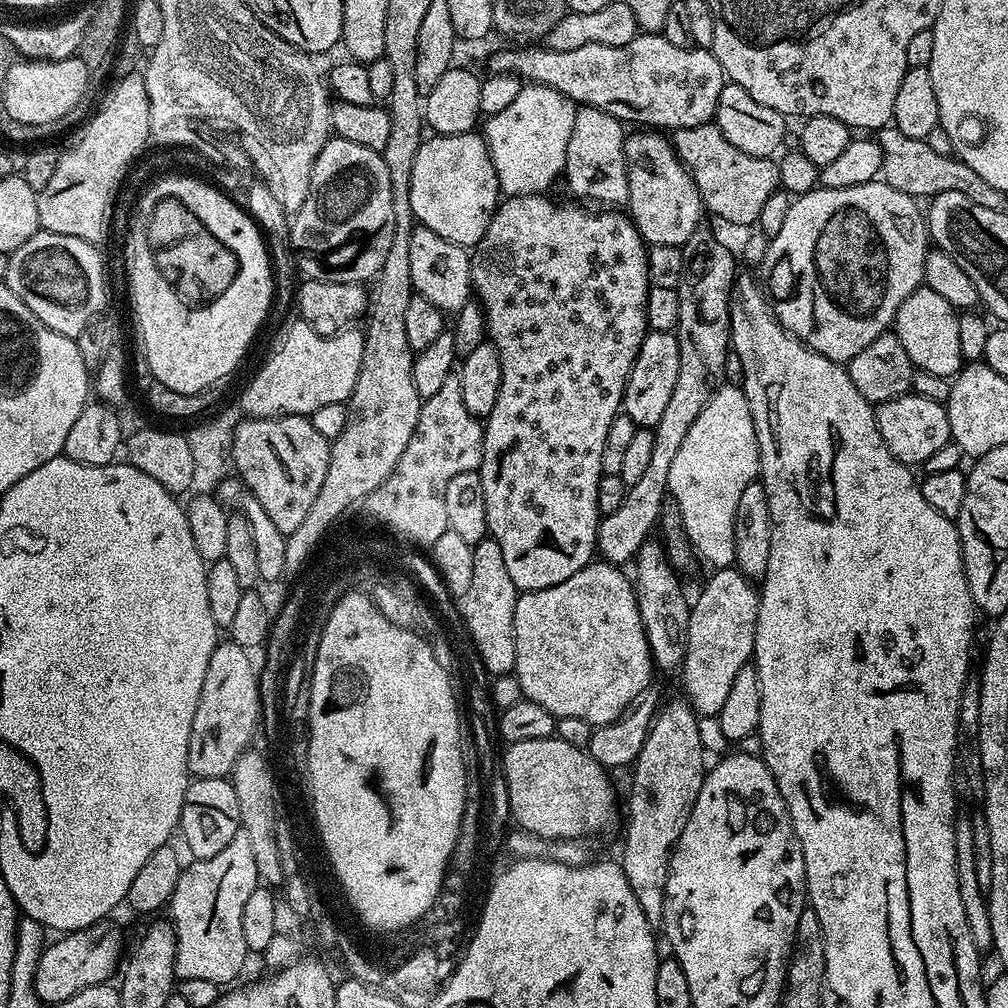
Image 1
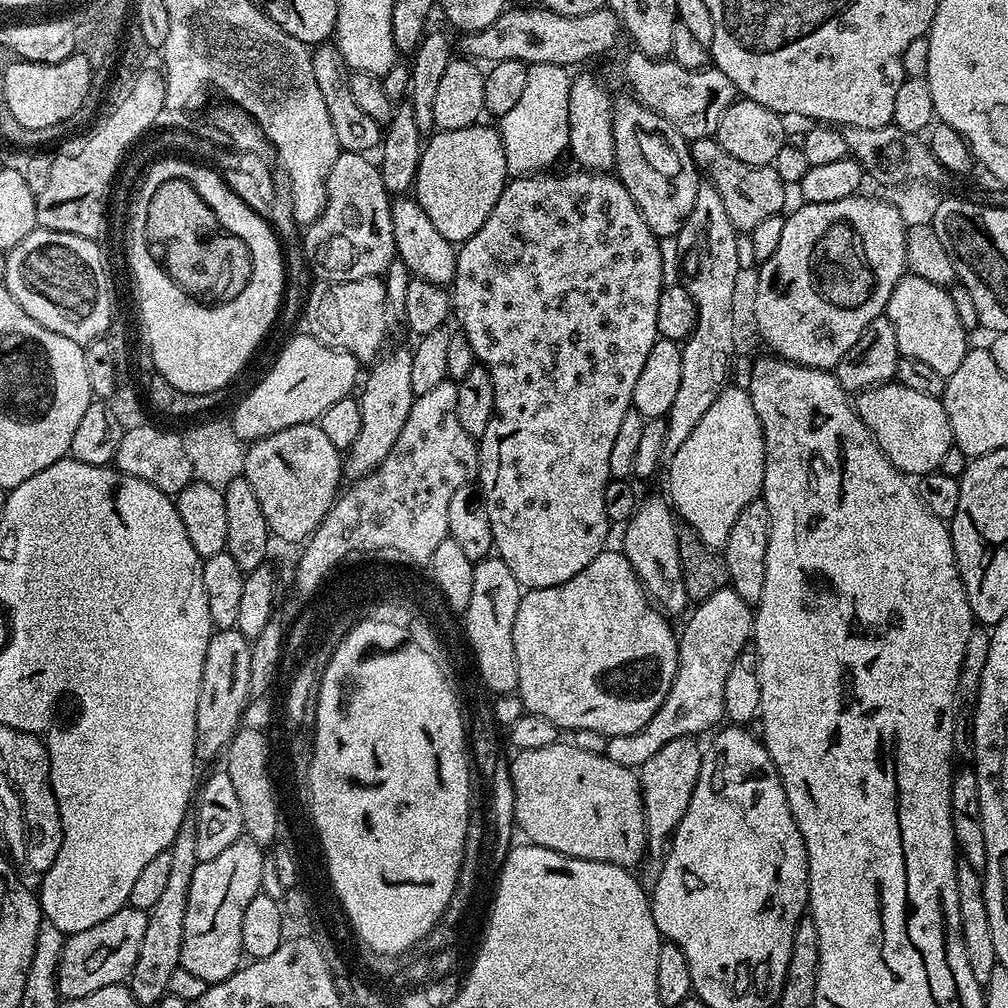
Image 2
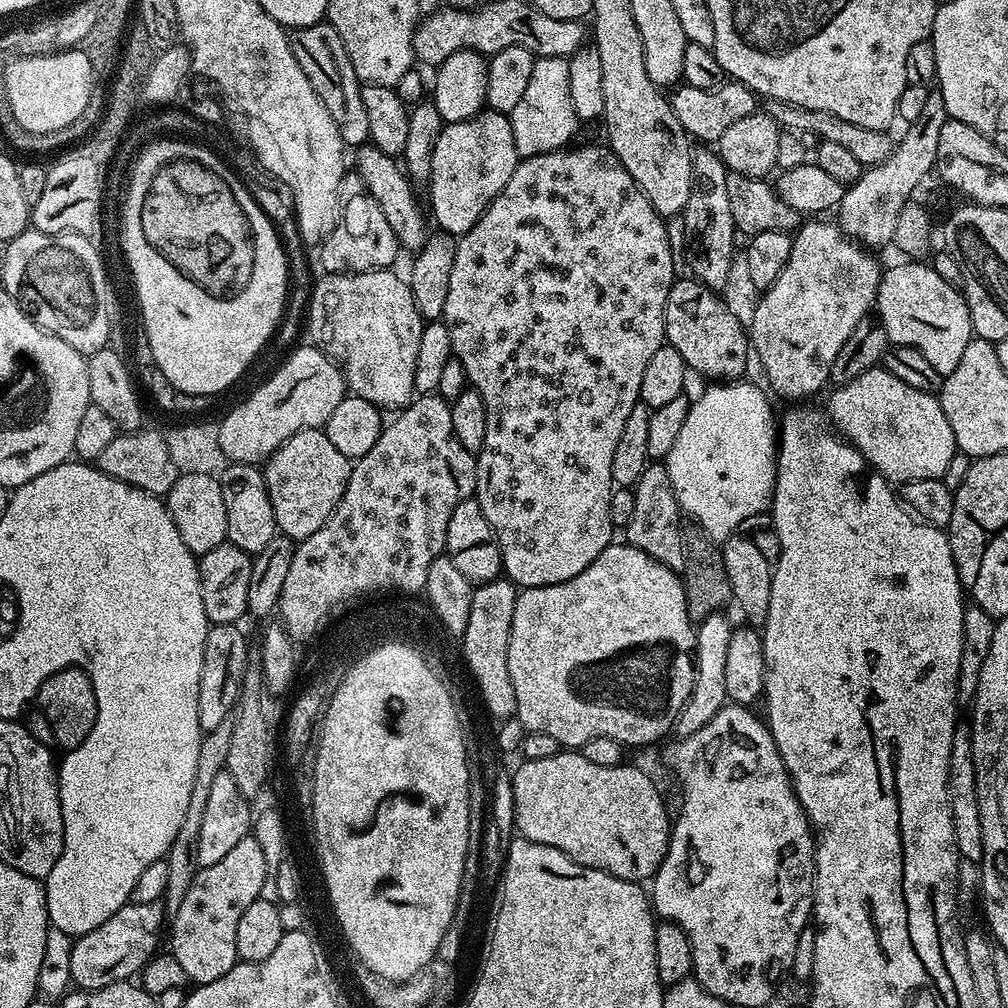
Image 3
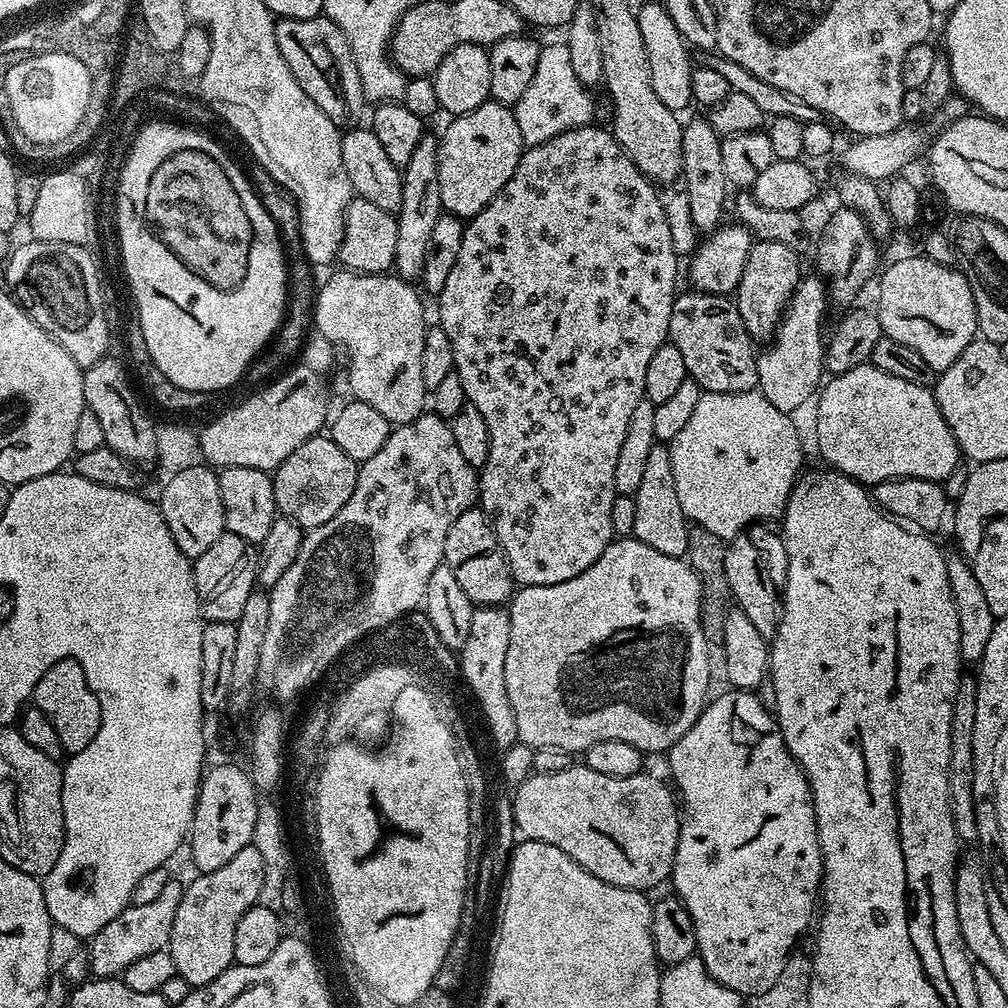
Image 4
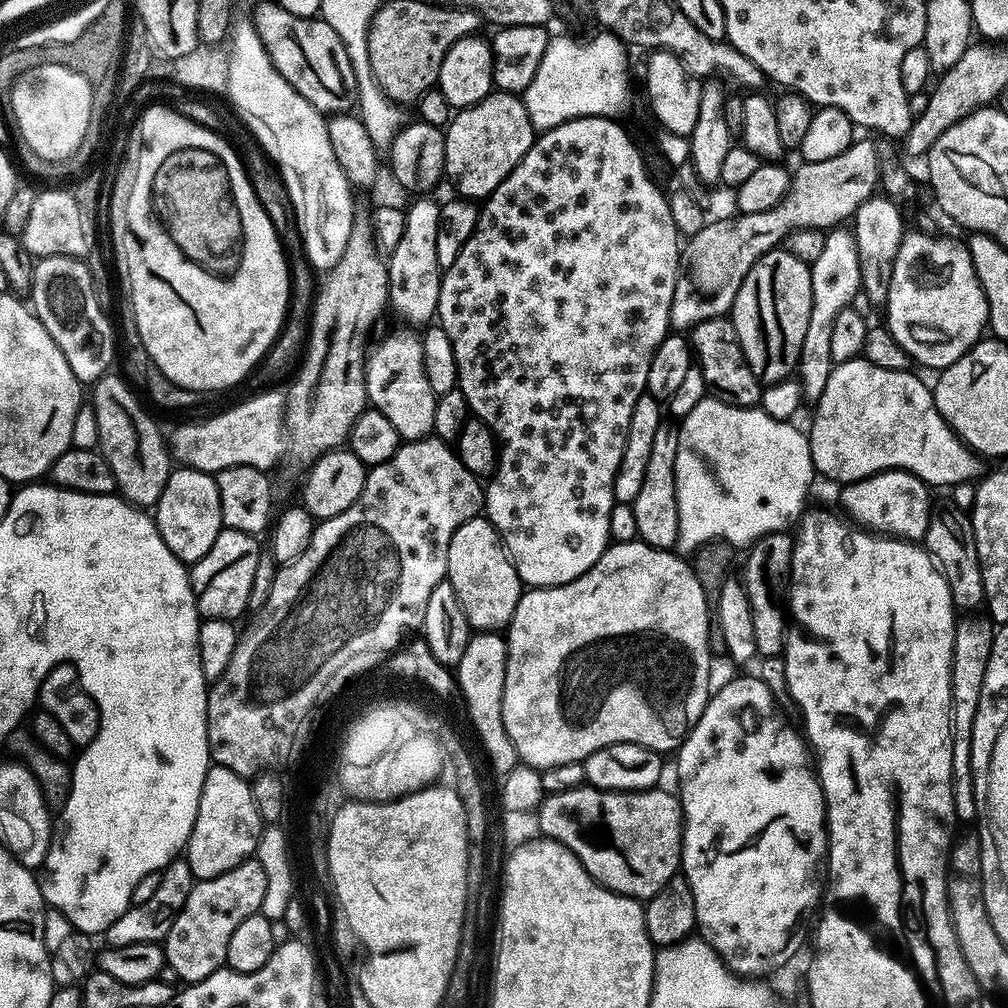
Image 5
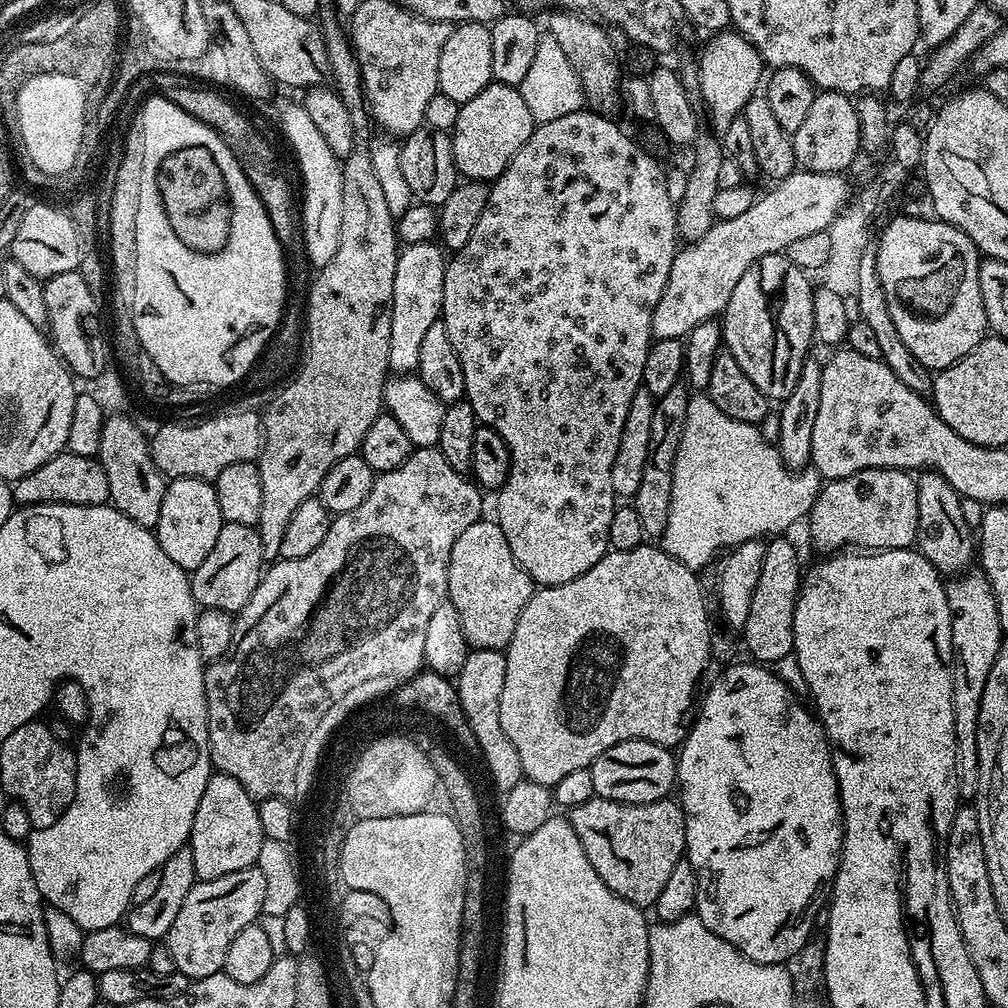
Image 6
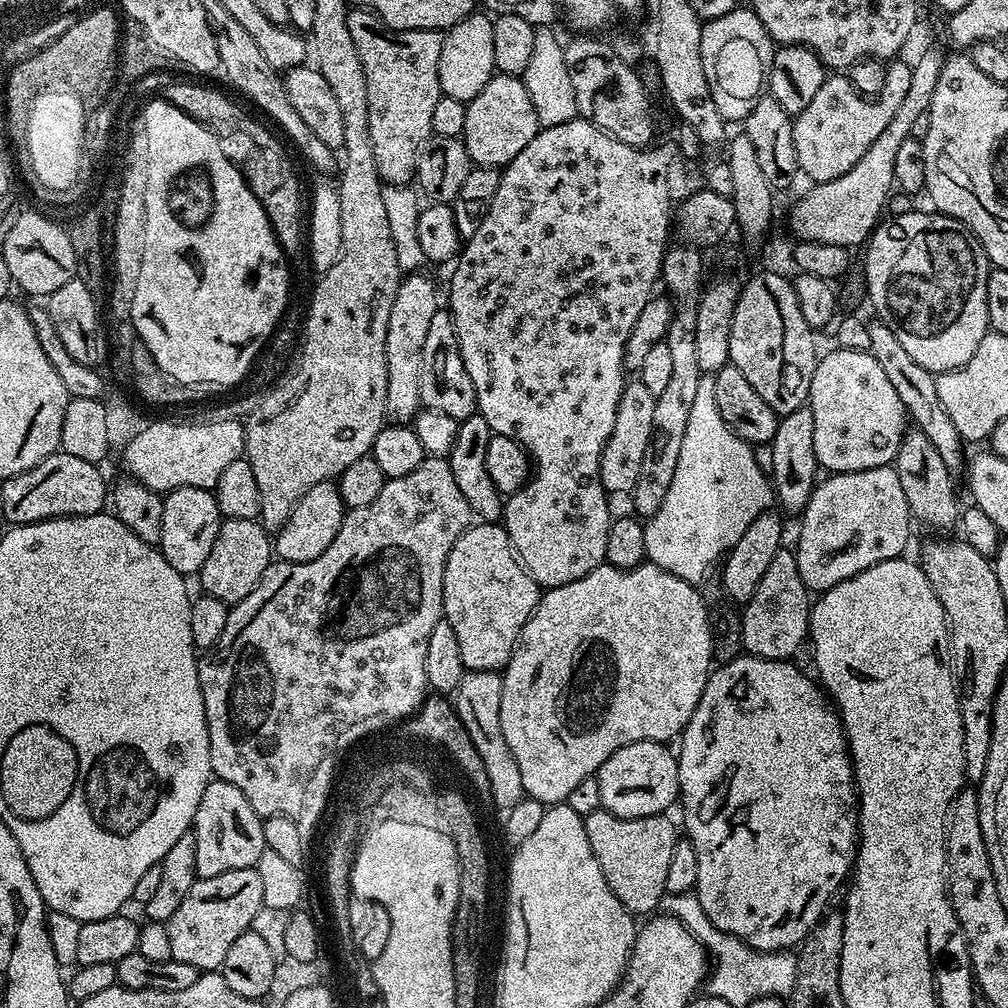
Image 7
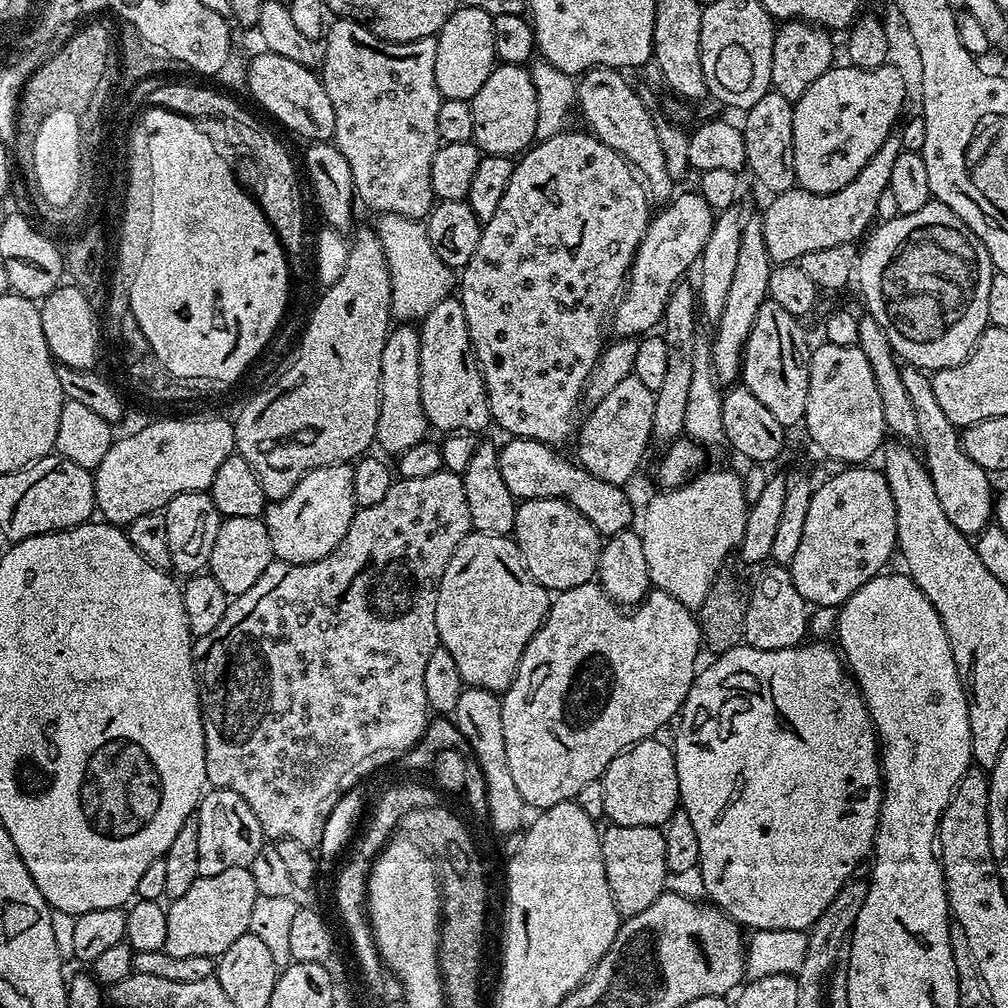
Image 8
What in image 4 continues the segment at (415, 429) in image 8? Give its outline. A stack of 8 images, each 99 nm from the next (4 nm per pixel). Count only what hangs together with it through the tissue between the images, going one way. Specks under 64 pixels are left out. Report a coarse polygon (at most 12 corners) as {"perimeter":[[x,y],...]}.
{"perimeter":[[425,134],[402,166],[395,275],[424,269],[438,194],[438,140]]}

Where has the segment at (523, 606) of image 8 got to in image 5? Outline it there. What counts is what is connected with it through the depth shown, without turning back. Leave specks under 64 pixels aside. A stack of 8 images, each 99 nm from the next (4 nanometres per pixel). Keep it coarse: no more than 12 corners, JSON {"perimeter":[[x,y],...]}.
{"perimeter":[[483,515],[454,530],[446,583],[469,629],[500,632],[522,585]]}

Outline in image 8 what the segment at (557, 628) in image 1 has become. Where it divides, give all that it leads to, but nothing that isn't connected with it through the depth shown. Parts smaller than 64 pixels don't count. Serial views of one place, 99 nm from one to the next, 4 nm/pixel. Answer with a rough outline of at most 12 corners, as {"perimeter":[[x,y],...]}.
{"perimeter":[[555,593],[500,702],[529,809],[684,706],[699,619]]}

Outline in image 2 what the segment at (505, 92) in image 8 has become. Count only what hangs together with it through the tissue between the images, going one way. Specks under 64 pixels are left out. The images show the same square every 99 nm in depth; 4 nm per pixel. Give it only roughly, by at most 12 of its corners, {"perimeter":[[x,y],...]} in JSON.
{"perimeter":[[433,131],[414,198],[453,246],[510,179],[499,131]]}

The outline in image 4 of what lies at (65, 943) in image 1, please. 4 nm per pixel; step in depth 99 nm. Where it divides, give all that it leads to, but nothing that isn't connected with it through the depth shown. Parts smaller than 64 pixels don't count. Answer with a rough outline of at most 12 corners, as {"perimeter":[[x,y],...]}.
{"perimeter":[[170,878],[151,902],[129,903],[91,933],[88,964],[116,978],[165,951],[185,885]]}

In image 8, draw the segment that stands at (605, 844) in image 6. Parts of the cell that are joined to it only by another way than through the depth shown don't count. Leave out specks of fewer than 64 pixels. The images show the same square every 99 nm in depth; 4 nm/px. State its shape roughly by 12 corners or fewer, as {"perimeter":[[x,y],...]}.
{"perimeter":[[612,824],[600,837],[621,917],[665,892],[660,828]]}

